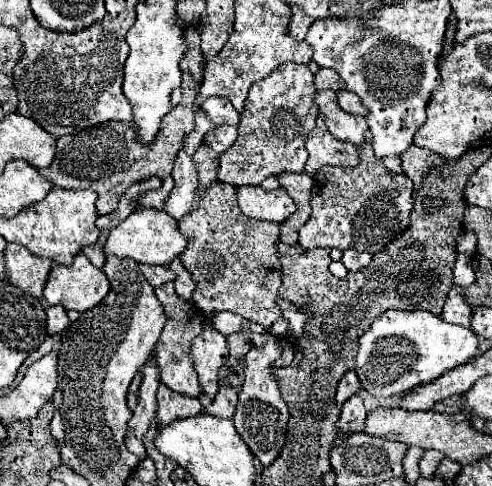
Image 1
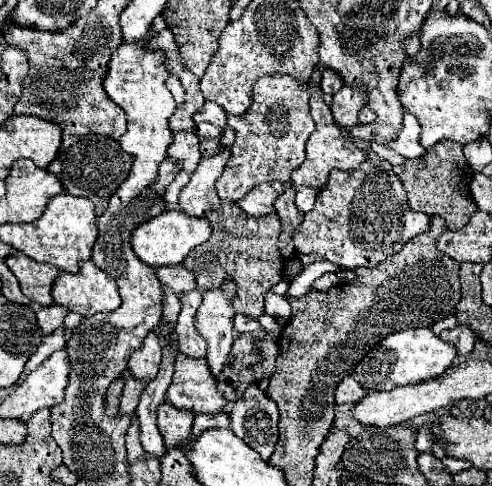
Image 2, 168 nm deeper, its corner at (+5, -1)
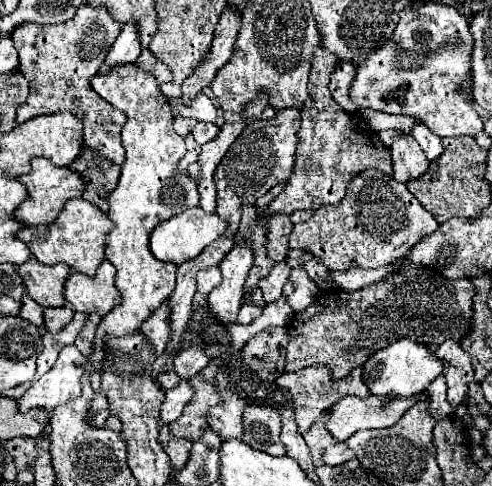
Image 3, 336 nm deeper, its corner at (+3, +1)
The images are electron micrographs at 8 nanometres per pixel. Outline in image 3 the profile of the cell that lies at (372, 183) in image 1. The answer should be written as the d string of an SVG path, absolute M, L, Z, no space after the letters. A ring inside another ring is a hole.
M366 170L364 174L354 176L350 180L348 192L344 200L336 206L322 206L318 208L308 222L296 224L290 234L290 248L302 248L318 256L326 268L346 272L348 268L378 268L388 266L404 258L414 244L418 244L424 236L432 234L438 228L438 222L434 222L434 216L426 210L422 210L422 204L408 192L406 184L396 182L394 178L386 178L384 174L378 174L378 170Z

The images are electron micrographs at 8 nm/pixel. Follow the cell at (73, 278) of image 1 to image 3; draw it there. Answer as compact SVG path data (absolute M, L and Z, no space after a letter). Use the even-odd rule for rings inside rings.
M108 260L98 266L94 278L82 272L72 272L66 280L66 300L72 304L74 312L106 316L118 306L120 294L114 284L114 274L116 268Z

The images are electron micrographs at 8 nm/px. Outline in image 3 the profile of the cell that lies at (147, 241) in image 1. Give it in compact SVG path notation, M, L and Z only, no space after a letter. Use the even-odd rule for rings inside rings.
M200 206L198 208L188 208L182 214L162 222L158 228L154 228L152 238L150 238L150 250L158 260L164 262L176 262L184 264L188 260L194 260L208 244L212 244L216 238L220 238L228 228L228 222L222 220L216 212L204 212Z

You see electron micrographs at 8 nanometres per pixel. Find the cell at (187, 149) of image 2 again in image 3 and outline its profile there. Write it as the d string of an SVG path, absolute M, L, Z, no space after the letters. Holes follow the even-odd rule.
M176 116L176 118L174 118L174 130L176 130L180 136L186 136L186 134L190 134L192 126L196 126L196 122L198 122L198 120L194 120L194 118Z

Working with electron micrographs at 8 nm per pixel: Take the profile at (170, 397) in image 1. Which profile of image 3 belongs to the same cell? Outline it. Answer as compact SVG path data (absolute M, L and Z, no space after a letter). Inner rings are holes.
M160 426L158 442L160 442L162 450L168 454L172 466L174 466L176 470L182 470L182 468L186 466L186 462L188 462L192 444L186 442L186 440L182 440L182 442L174 442L174 440L170 438L170 434L168 434L168 426Z

